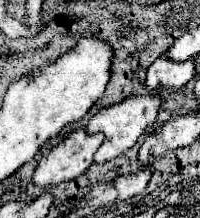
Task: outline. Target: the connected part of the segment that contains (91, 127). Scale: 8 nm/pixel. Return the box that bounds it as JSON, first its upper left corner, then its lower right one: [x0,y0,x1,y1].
[86,96,160,164]

